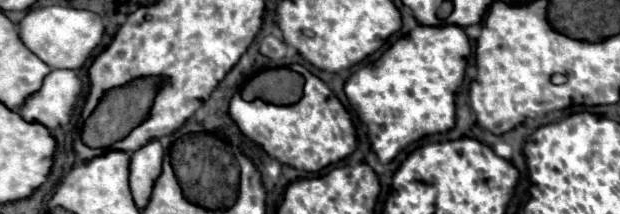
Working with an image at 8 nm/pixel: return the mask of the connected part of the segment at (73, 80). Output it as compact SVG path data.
M51 70L39 92L31 94L19 114L27 122L39 122L45 128L65 126L81 92L81 80L73 70Z

